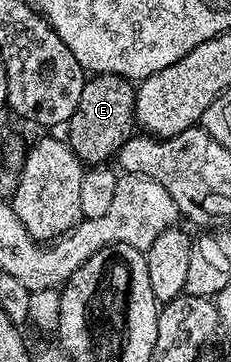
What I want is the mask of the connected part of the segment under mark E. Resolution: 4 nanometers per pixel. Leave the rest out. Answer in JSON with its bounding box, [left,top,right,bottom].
[65,74,136,166]

